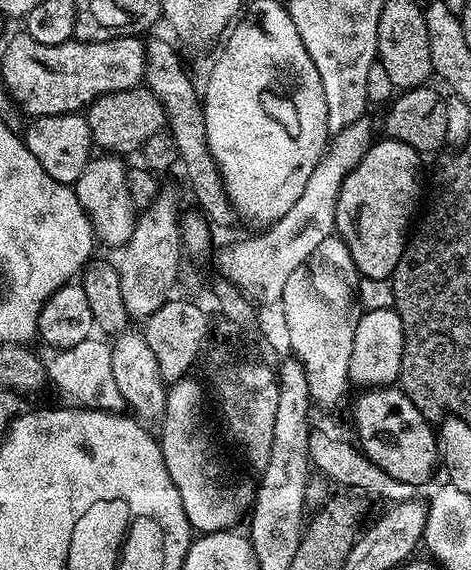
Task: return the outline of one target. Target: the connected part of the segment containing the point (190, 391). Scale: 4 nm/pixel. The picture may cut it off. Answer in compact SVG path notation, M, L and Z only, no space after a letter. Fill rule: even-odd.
M176 381L167 388L164 397L164 414L159 420L158 442L170 481L182 497L182 509L186 509L188 523L193 532L227 531L237 526L240 514L246 507L240 504L240 495L232 487L224 487L228 479L224 476L224 463L220 455L212 451L208 443L200 443L200 391L188 381Z

